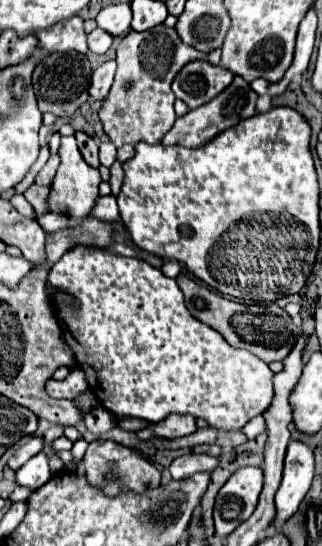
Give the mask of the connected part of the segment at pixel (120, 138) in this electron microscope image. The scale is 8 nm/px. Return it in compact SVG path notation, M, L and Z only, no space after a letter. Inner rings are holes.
M157 25L153 29L147 29L143 33L129 31L125 39L117 47L117 75L115 83L111 87L111 95L103 101L99 117L105 127L105 133L115 143L115 147L121 147L125 143L137 145L141 141L155 145L163 139L163 135L171 129L177 115L173 111L175 95L171 91L171 81L181 71L181 67L195 59L205 59L201 51L195 51L195 47L185 45L177 31L165 25ZM169 43L171 43L171 57L169 57ZM151 67L155 67L155 73L151 73Z

